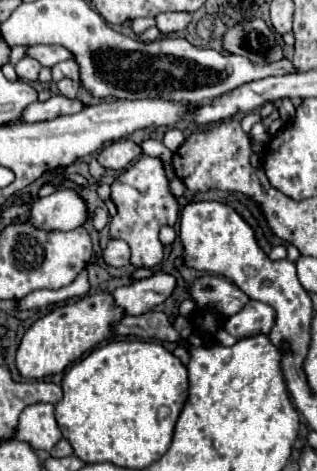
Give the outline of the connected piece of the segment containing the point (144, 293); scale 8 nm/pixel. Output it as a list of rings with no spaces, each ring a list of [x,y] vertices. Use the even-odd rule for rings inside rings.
[[[154,271],[150,277],[124,285],[114,291],[114,303],[124,307],[128,315],[142,315],[164,303],[176,289],[176,277],[164,271]]]

